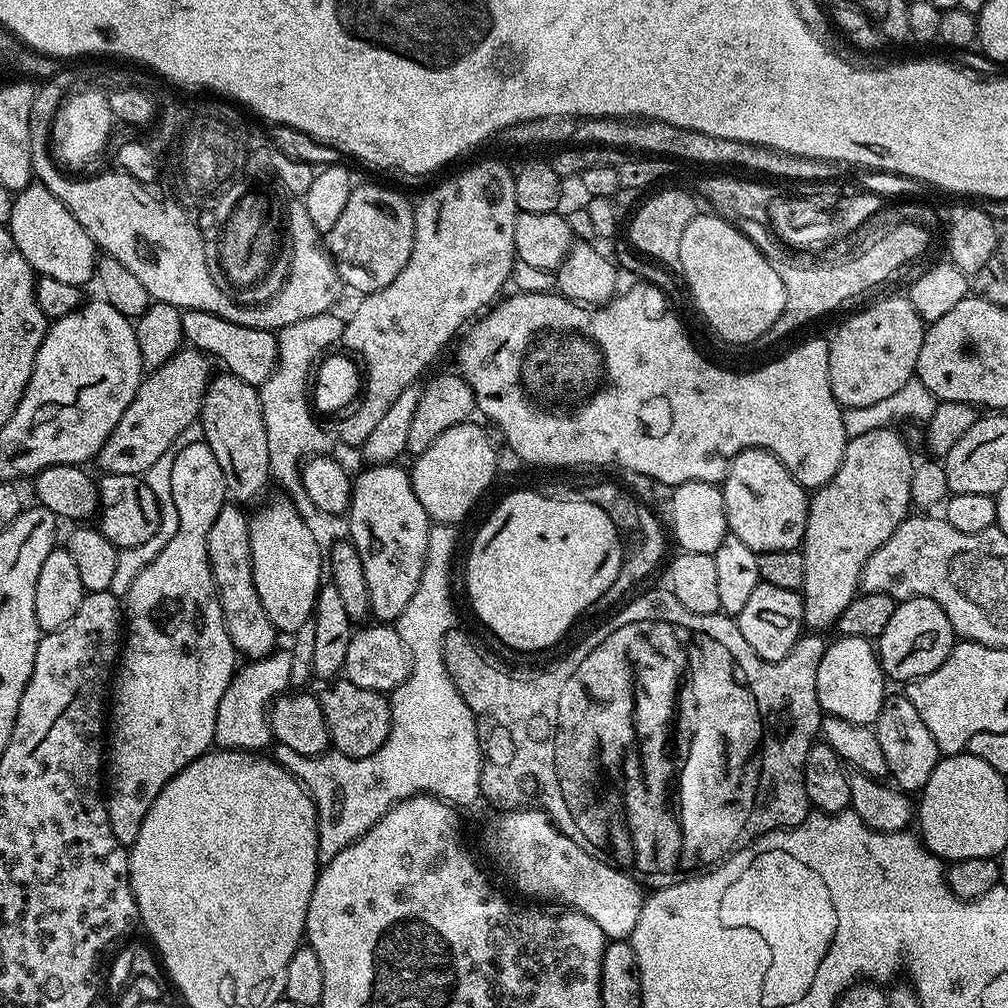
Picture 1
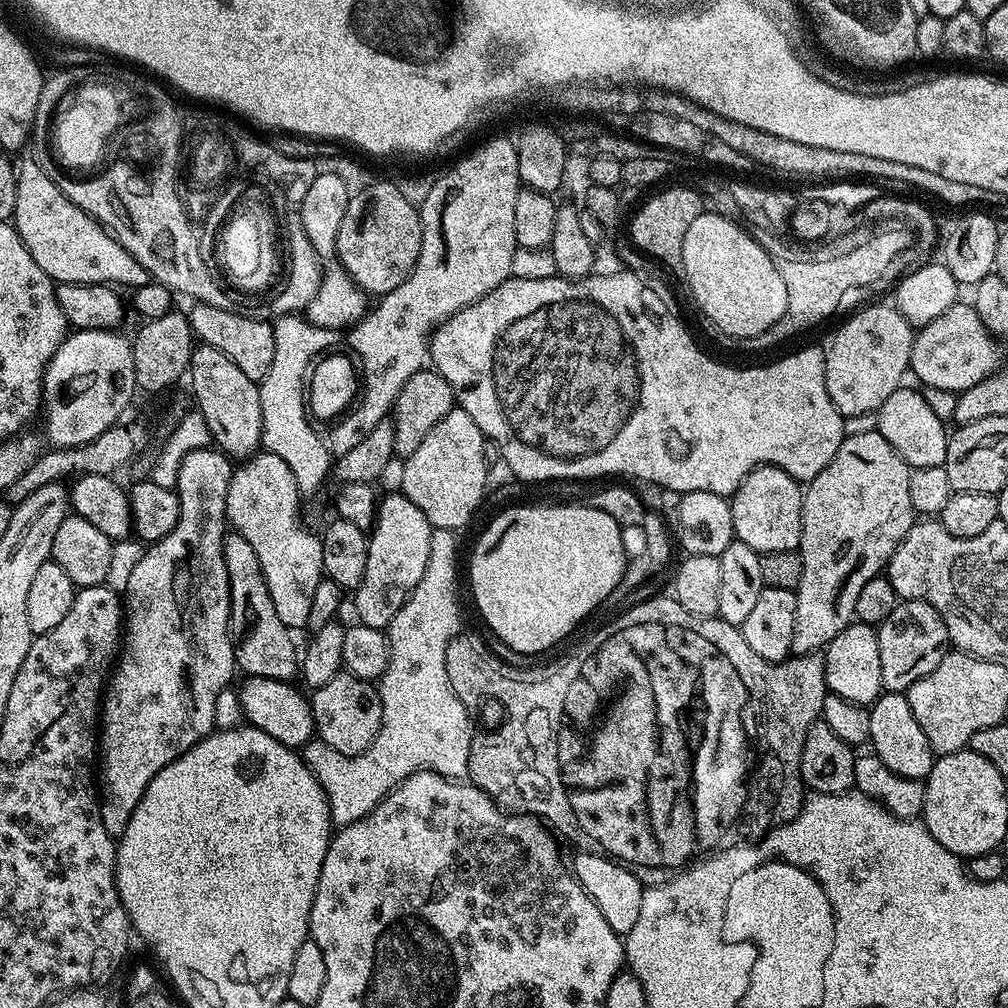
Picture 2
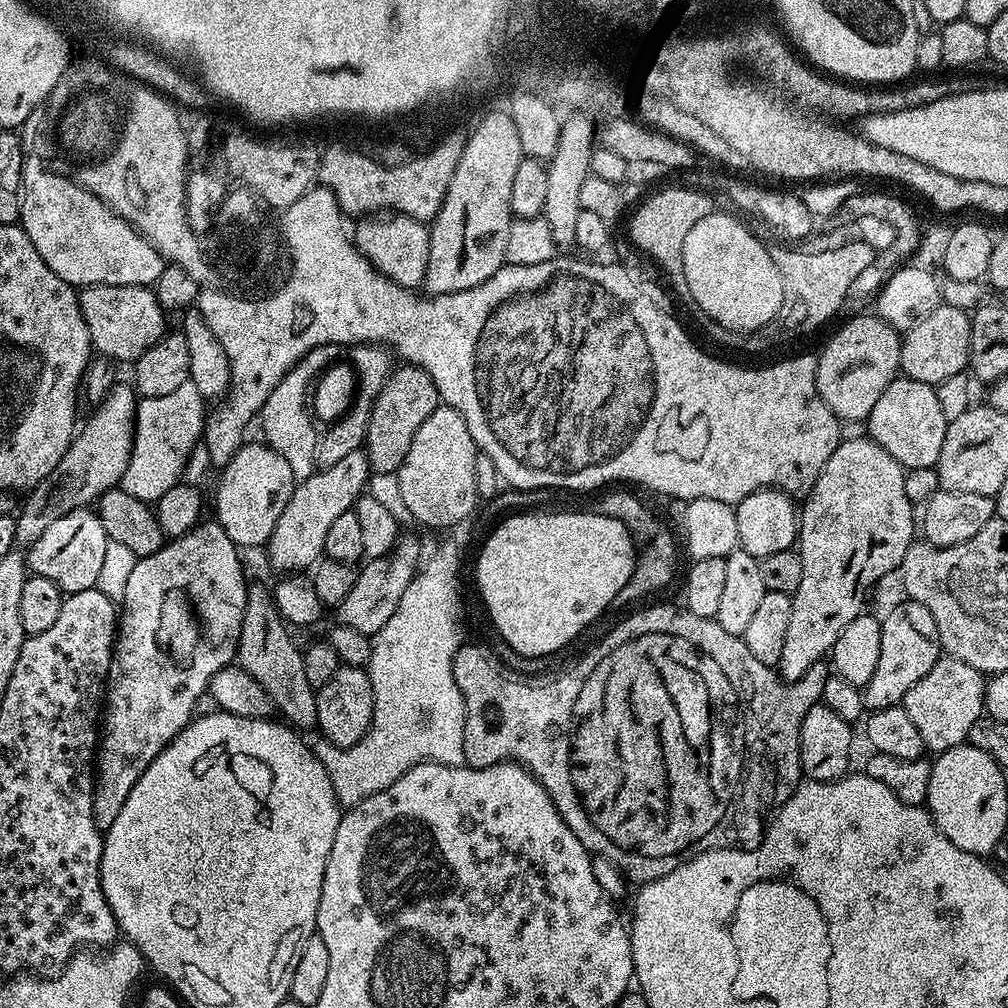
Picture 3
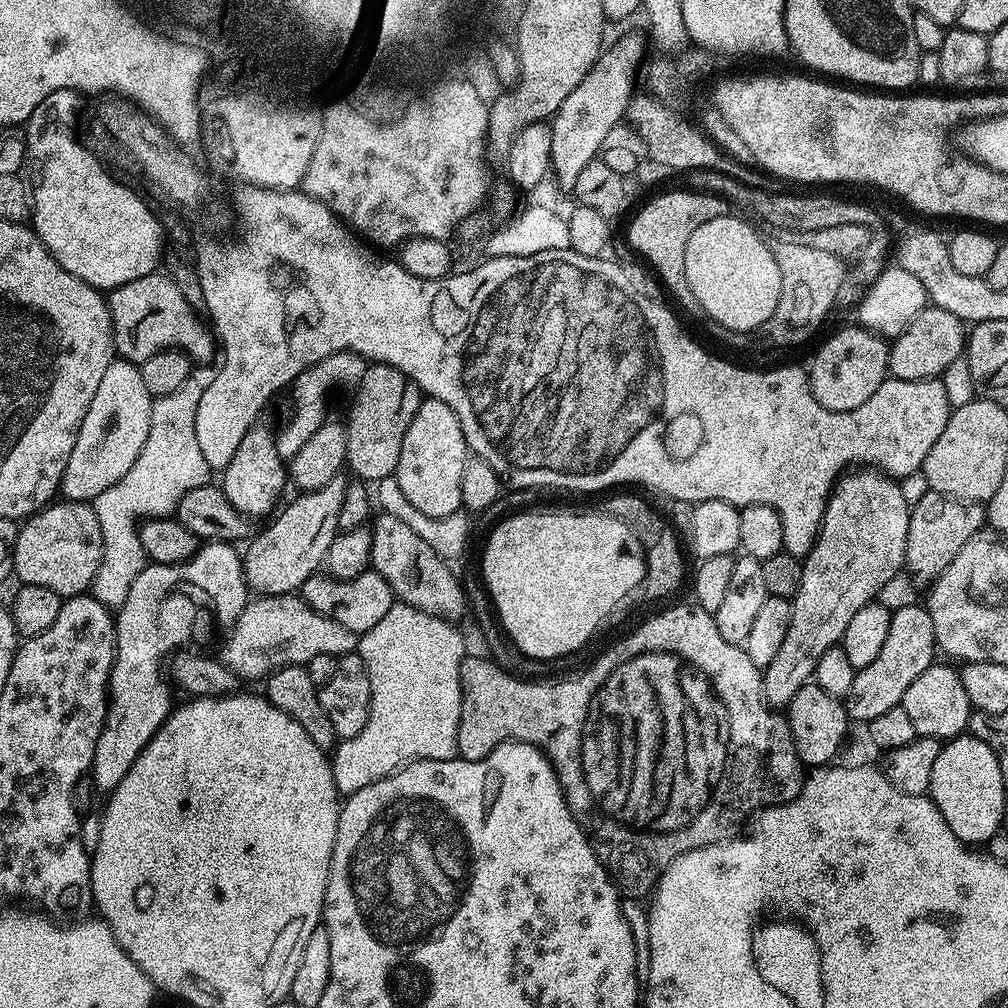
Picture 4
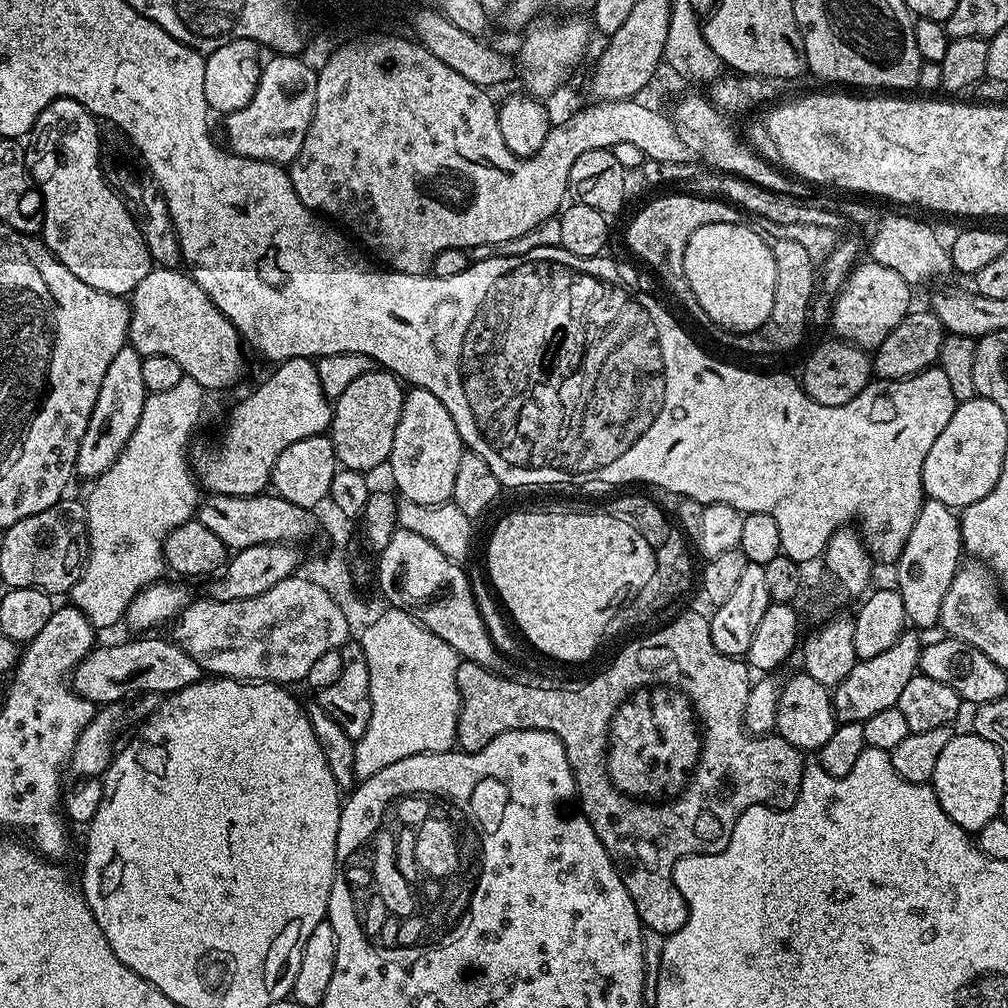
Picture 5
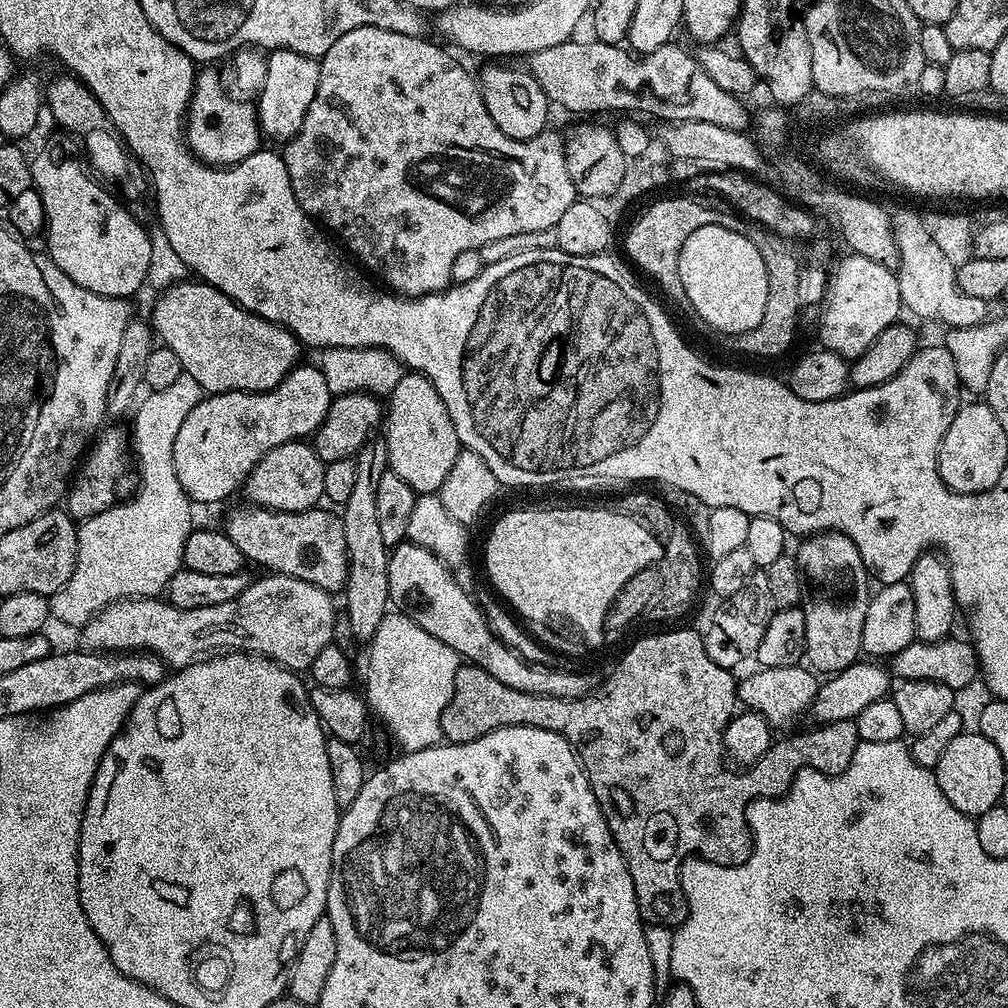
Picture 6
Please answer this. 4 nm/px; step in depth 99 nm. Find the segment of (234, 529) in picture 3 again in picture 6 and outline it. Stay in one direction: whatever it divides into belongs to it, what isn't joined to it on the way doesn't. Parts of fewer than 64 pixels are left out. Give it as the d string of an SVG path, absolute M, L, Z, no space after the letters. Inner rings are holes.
M312 366L308 372L308 380L296 379L283 380L271 392L208 394L198 402L198 406L194 406L194 410L190 410L190 414L186 414L186 419L182 426L178 426L178 435L174 438L174 470L189 501L197 505L216 504L235 492L239 493L254 466L258 466L260 459L270 454L270 450L291 440L303 441L320 429L320 423L326 418L334 399L331 390L326 386L326 378L320 373L319 367Z

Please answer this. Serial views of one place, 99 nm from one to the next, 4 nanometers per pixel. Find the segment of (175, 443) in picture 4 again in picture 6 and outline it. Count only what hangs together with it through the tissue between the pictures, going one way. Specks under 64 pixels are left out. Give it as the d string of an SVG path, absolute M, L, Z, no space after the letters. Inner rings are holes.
M185 374L171 386L166 386L166 390L149 391L147 395L144 401L139 401L140 409L139 404L135 409L136 421L130 427L130 448L138 461L138 487L131 498L94 514L77 527L78 554L74 562L74 574L70 574L66 586L62 586L49 599L51 619L68 628L83 629L90 618L120 600L159 597L167 589L170 578L174 578L174 574L183 565L186 538L194 531L193 505L182 490L182 482L178 482L178 474L174 470L174 438L178 435L178 426L182 426L186 414L190 414L190 410L198 406L206 393L200 389L198 382L194 382L194 378Z

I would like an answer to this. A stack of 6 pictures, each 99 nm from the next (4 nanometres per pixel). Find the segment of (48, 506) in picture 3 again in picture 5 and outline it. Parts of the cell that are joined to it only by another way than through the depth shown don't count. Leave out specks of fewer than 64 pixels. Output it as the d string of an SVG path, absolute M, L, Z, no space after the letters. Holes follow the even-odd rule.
M126 346L114 354L106 378L102 378L102 390L98 390L98 402L90 414L86 434L82 436L82 446L78 446L76 476L95 478L108 471L108 467L122 454L122 450L134 434L138 420L142 418L145 390L142 382L143 356L139 356L131 346Z

